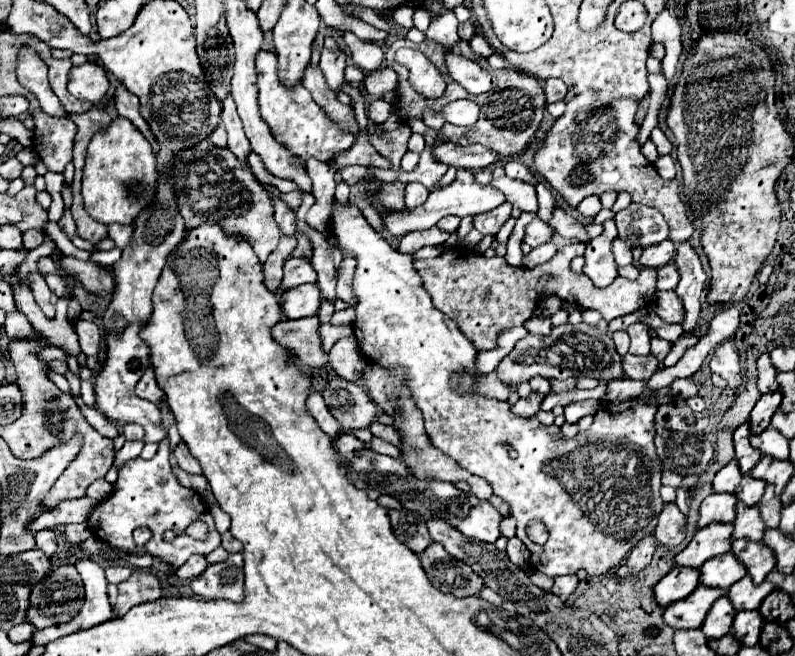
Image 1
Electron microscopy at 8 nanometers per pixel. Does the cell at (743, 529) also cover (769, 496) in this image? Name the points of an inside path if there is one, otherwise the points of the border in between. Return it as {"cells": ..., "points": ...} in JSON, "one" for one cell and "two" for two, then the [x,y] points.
{"cells":"two","points":[[758,504],[758,507],[760,508],[761,518],[764,520],[765,526],[767,526],[767,528]]}

